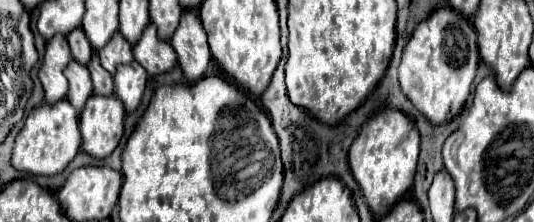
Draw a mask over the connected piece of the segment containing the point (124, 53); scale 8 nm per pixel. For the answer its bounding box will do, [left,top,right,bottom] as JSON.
[97,32,133,74]

